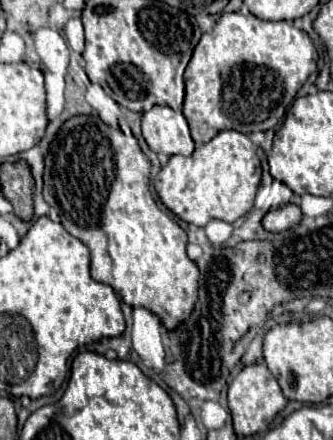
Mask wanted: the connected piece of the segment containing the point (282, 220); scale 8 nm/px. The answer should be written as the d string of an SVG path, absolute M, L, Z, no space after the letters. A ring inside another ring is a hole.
M286 204L286 206L282 206L282 208L270 210L270 212L264 216L262 226L264 226L268 232L282 232L282 230L288 230L288 228L296 226L300 220L302 220L302 210L300 210L300 206L296 206L296 204Z

